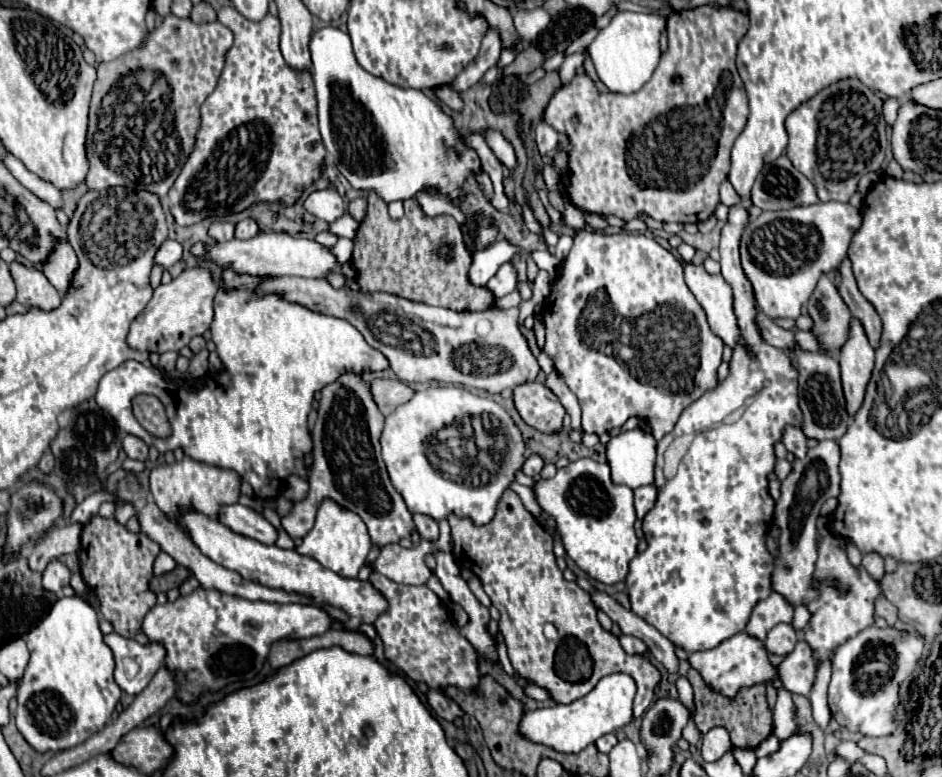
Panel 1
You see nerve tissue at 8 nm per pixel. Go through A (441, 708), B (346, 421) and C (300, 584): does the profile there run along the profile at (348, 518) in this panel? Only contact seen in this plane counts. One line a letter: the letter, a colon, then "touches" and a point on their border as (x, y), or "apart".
A: apart
B: touches (344, 508)
C: touches (324, 566)

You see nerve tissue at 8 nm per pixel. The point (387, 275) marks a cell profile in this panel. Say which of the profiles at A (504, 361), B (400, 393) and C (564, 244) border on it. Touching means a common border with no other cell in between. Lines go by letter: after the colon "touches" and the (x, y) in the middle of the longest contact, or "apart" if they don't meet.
A: touches (423, 302)
B: apart
C: apart

